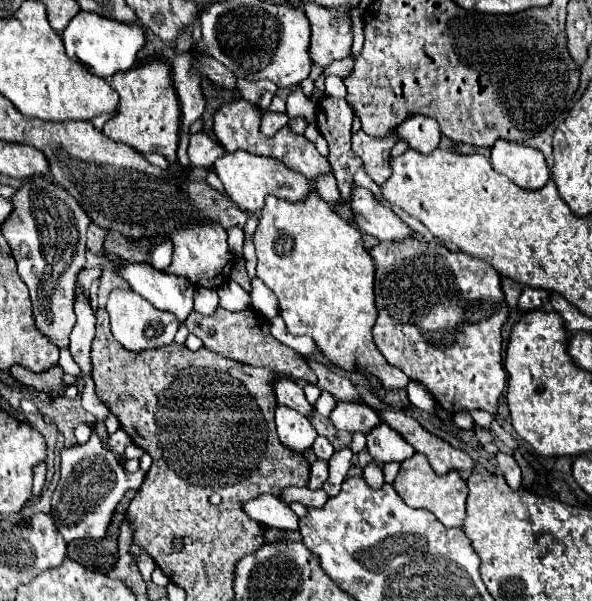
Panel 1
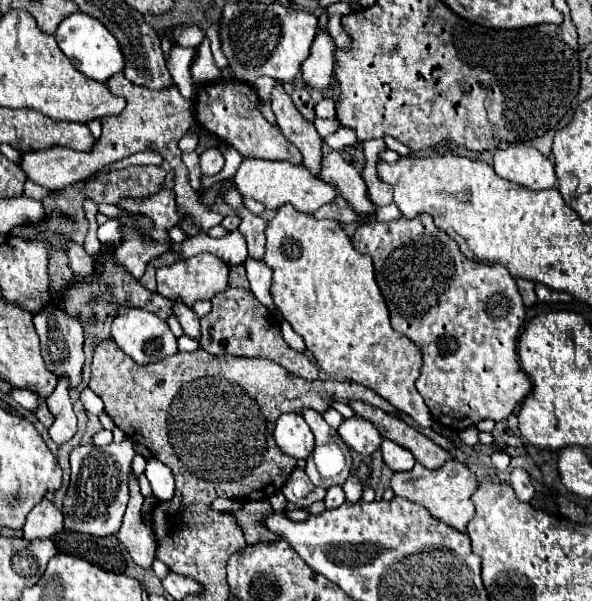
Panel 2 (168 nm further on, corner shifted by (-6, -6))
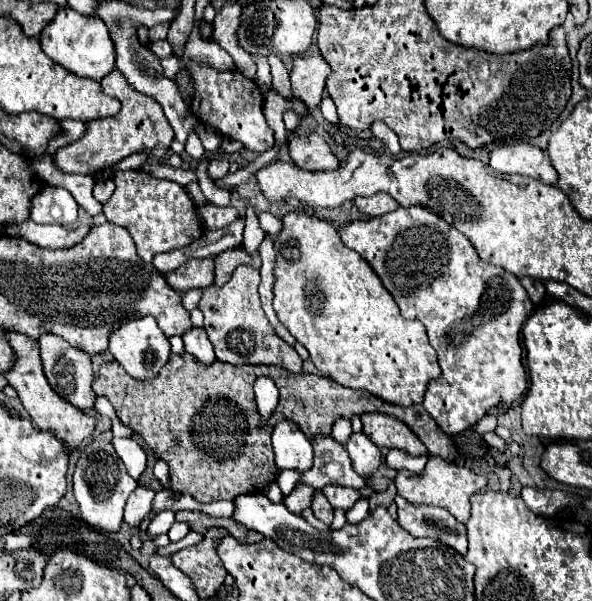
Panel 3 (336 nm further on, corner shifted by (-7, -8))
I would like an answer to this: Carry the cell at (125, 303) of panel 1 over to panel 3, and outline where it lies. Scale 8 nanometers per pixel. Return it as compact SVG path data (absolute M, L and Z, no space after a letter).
M144 316L138 320L132 320L124 326L120 326L112 336L110 336L110 354L122 368L136 380L150 380L154 378L160 368L168 362L170 358L170 342L164 336L164 332L158 328L156 320L152 316Z

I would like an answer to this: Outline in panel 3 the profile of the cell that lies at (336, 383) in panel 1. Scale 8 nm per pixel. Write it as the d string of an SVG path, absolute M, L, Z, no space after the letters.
M364 414L360 416L364 434L374 440L380 448L398 448L412 452L414 456L428 454L426 446L418 440L418 436L400 420L386 414Z

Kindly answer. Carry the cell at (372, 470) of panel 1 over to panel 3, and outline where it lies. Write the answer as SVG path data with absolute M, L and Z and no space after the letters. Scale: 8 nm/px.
M360 498L350 510L346 510L348 524L356 524L356 520L364 520L364 516L368 516L368 500L366 498Z

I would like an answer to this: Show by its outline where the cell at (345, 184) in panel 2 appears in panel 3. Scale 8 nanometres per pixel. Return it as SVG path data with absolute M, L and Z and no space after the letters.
M290 132L288 152L292 162L304 170L316 172L316 170L334 170L340 166L338 158L330 150L330 144L318 134L296 136L294 132Z

